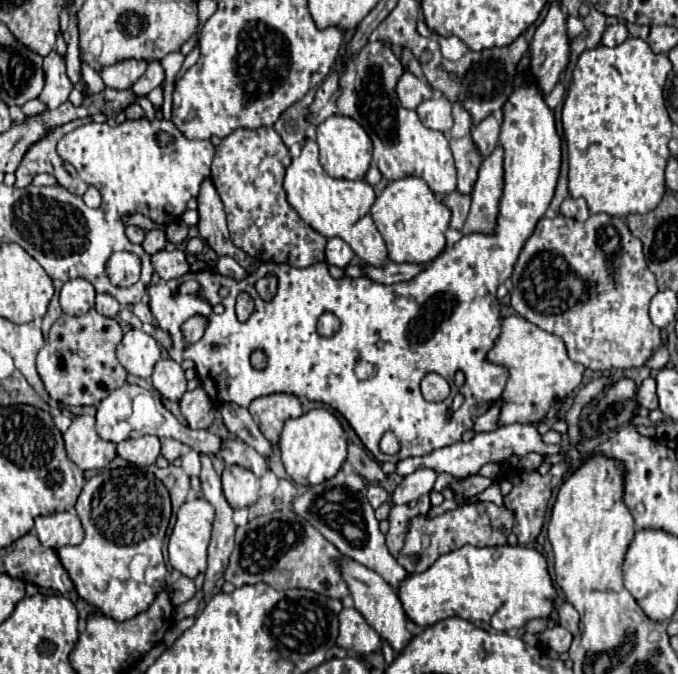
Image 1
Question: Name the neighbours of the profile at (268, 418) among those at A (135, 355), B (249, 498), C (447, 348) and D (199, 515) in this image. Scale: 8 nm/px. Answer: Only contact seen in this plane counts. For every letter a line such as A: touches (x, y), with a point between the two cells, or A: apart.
A: apart
B: apart
C: touches (275, 393)
D: apart

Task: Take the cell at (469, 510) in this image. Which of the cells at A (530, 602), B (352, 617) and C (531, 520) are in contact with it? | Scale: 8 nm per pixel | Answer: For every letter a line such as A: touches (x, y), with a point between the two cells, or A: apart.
A: touches (456, 549)
B: apart
C: touches (514, 515)

